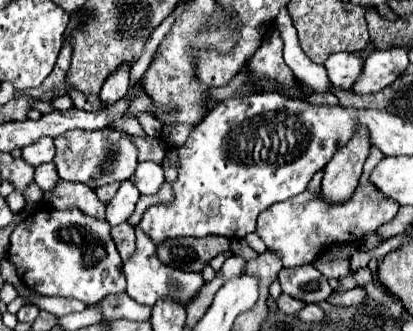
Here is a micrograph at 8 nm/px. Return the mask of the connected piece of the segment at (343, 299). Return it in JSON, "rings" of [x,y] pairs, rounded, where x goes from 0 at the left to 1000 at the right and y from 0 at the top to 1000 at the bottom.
{"rings":[[[867,864],[867,870],[857,870],[857,876],[838,876],[838,882],[804,882],[799,894],[794,894],[794,912],[804,918],[804,924],[852,924],[852,918],[872,918],[872,912],[881,912],[881,894],[886,894],[886,882]]]}

